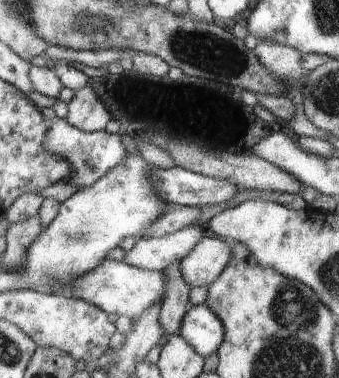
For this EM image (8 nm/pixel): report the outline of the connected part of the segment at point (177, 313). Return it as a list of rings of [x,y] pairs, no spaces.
[[[173,262],[173,266],[169,266],[162,272],[167,274],[169,286],[167,286],[167,294],[161,305],[159,324],[161,324],[164,336],[171,338],[179,334],[184,315],[192,308],[189,298],[191,287],[184,282],[177,262]]]

